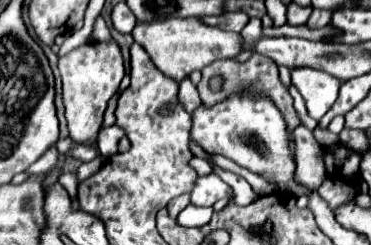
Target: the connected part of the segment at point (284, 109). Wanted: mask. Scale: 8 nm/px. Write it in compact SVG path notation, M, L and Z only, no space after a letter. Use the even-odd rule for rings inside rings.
M252 53L252 57L250 57L246 63L238 63L238 61L234 61L234 59L228 59L228 61L216 61L216 63L208 65L206 69L202 69L202 81L198 83L198 93L200 93L202 103L204 103L206 107L212 107L212 105L220 103L220 101L222 101L224 97L228 97L228 95L246 93L246 87L248 87L248 85L254 87L252 93L254 93L254 91L260 91L264 97L268 97L270 101L274 101L274 105L280 109L282 117L286 117L286 127L288 127L290 133L298 127L298 113L296 113L294 107L292 107L292 97L290 97L288 89L282 85L280 77L278 77L278 65L276 65L274 61L270 61L268 57L260 55L260 53ZM212 73L220 73L220 75L224 77L224 87L222 87L220 93L212 93L212 91L208 89L208 81L210 81L210 77L212 77Z

